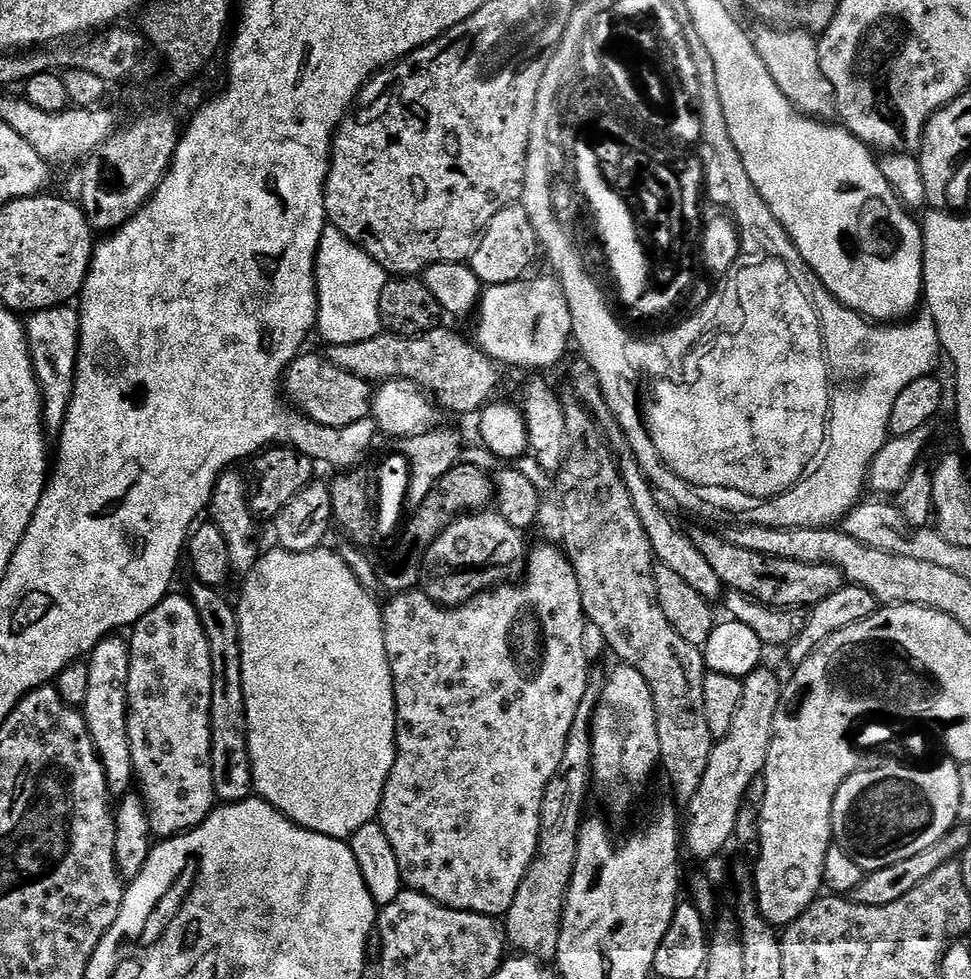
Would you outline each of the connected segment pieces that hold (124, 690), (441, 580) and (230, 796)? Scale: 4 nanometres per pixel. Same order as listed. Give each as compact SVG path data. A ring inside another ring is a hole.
M109 638L98 642L98 646L93 648L90 655L87 657L86 663L88 669L90 670L90 683L88 683L88 693L86 694L86 702L82 705L82 711L84 717L86 718L86 726L90 730L90 736L94 738L94 746L98 750L100 755L100 761L102 766L106 770L106 782L108 783L109 793L113 797L124 796L128 792L128 787L133 787L134 781L136 779L136 771L134 770L134 758L130 758L130 730L128 729L128 679L130 678L130 643L127 639L116 640L120 638Z
M495 510L469 512L459 516L426 550L420 579L422 591L435 604L456 608L475 596L491 592L493 588L523 577L528 570L529 545L524 545L525 533L510 526Z
M238 678L213 679L210 686L210 738L212 739L212 777L217 801L237 804L253 795L252 759L248 753L246 694Z

